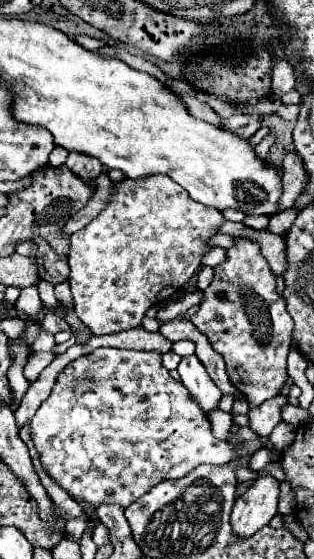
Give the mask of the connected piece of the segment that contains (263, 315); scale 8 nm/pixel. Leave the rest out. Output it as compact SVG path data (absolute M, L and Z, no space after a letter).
M234 238L234 246L226 250L226 260L214 268L214 284L204 290L204 300L190 320L202 334L206 334L212 348L222 354L230 382L234 382L234 386L244 394L250 408L256 408L268 398L278 396L288 378L286 356L290 352L294 322L286 312L284 300L276 292L276 276L270 272L270 266L262 256L260 244L256 240Z

